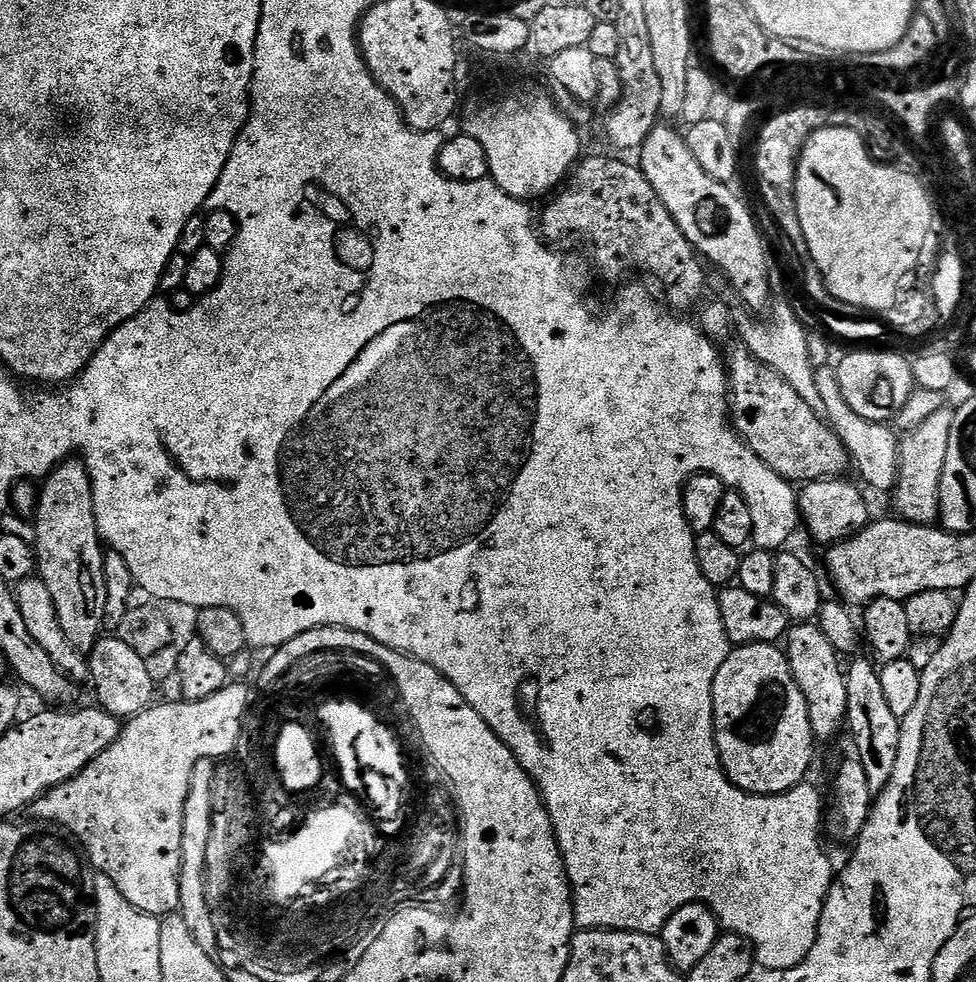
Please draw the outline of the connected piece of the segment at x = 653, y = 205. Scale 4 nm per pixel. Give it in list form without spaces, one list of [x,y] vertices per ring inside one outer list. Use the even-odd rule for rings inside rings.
[[[592,156],[589,160],[581,159],[572,169],[563,187],[548,202],[544,213],[541,216],[539,213],[538,216],[538,224],[545,241],[564,240],[568,232],[576,232],[577,238],[586,247],[593,248],[591,259],[594,264],[596,259],[595,267],[598,272],[600,267],[602,275],[620,276],[627,268],[641,268],[642,271],[649,272],[654,279],[660,280],[665,294],[668,295],[666,304],[669,309],[680,314],[688,314],[691,308],[699,306],[700,299],[704,296],[704,287],[708,284],[707,278],[704,277],[705,261],[686,238],[686,234],[678,230],[678,222],[674,222],[670,210],[666,210],[662,198],[654,194],[654,186],[650,186],[643,170],[635,163],[627,164],[626,161],[615,160],[612,156]]]

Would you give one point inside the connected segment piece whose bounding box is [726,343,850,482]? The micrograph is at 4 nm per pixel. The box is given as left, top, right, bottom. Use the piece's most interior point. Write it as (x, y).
(769, 414)

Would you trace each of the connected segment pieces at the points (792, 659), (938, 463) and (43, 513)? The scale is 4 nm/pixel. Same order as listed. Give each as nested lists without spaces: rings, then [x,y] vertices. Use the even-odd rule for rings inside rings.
[[[796,622],[786,633],[786,655],[792,676],[798,682],[802,694],[806,698],[806,706],[810,710],[810,726],[817,741],[832,740],[845,727],[848,718],[846,706],[845,665],[840,665],[841,653],[822,634],[819,623]]]
[[[953,411],[934,412],[922,425],[909,431],[899,443],[899,472],[893,496],[897,515],[913,524],[933,523],[939,517],[942,467],[950,442]]]
[[[69,458],[52,469],[43,481],[43,488],[38,494],[38,507],[34,513],[36,525],[34,531],[36,540],[36,563],[39,579],[44,581],[46,590],[54,600],[54,610],[57,611],[58,622],[62,633],[72,647],[83,654],[91,653],[92,647],[102,639],[104,615],[106,614],[107,588],[104,577],[105,545],[96,528],[96,507],[92,501],[92,480],[79,459]]]

